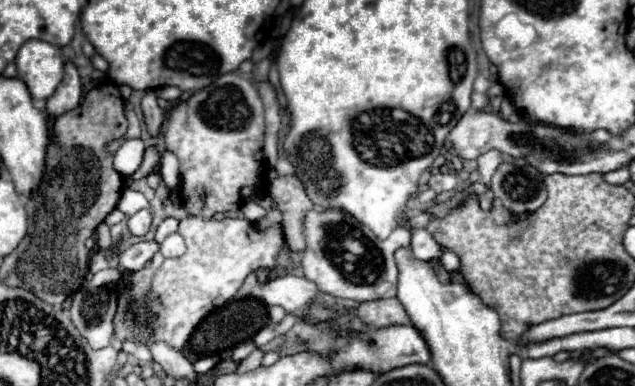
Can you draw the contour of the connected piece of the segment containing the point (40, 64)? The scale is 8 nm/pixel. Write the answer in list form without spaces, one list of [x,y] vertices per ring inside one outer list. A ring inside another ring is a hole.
[[[26,40],[16,54],[16,68],[18,78],[28,86],[32,98],[46,100],[64,76],[60,46],[44,40]]]

